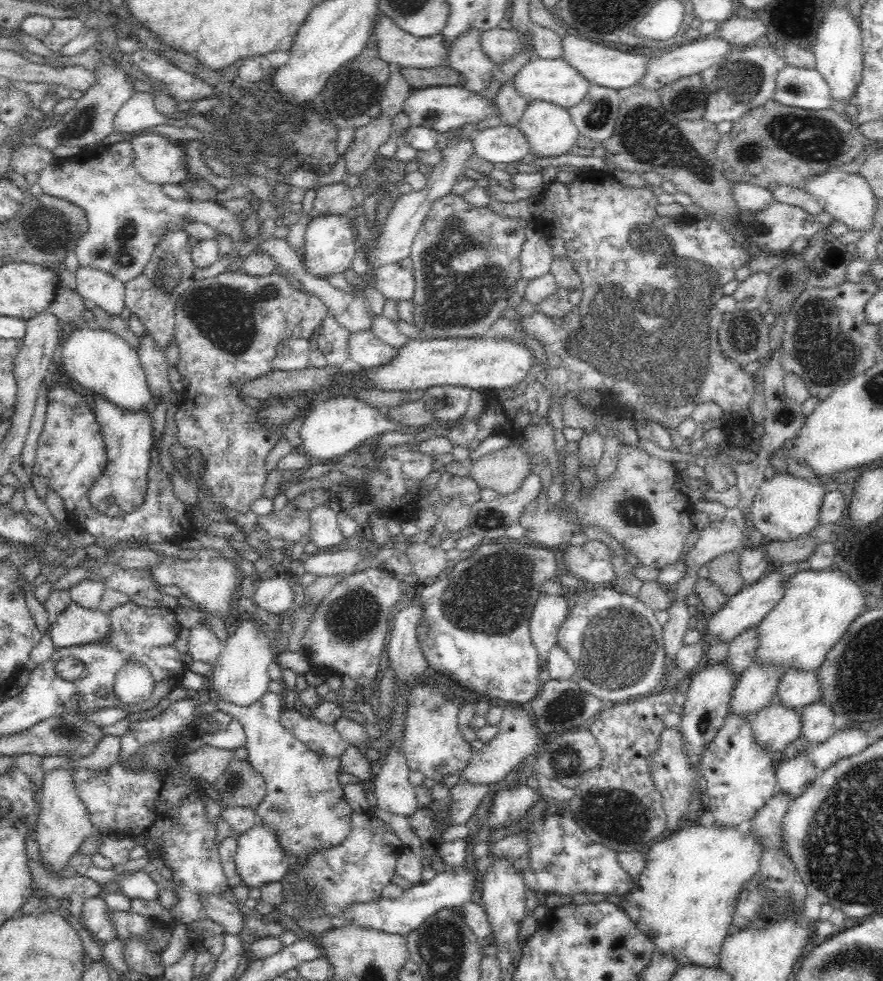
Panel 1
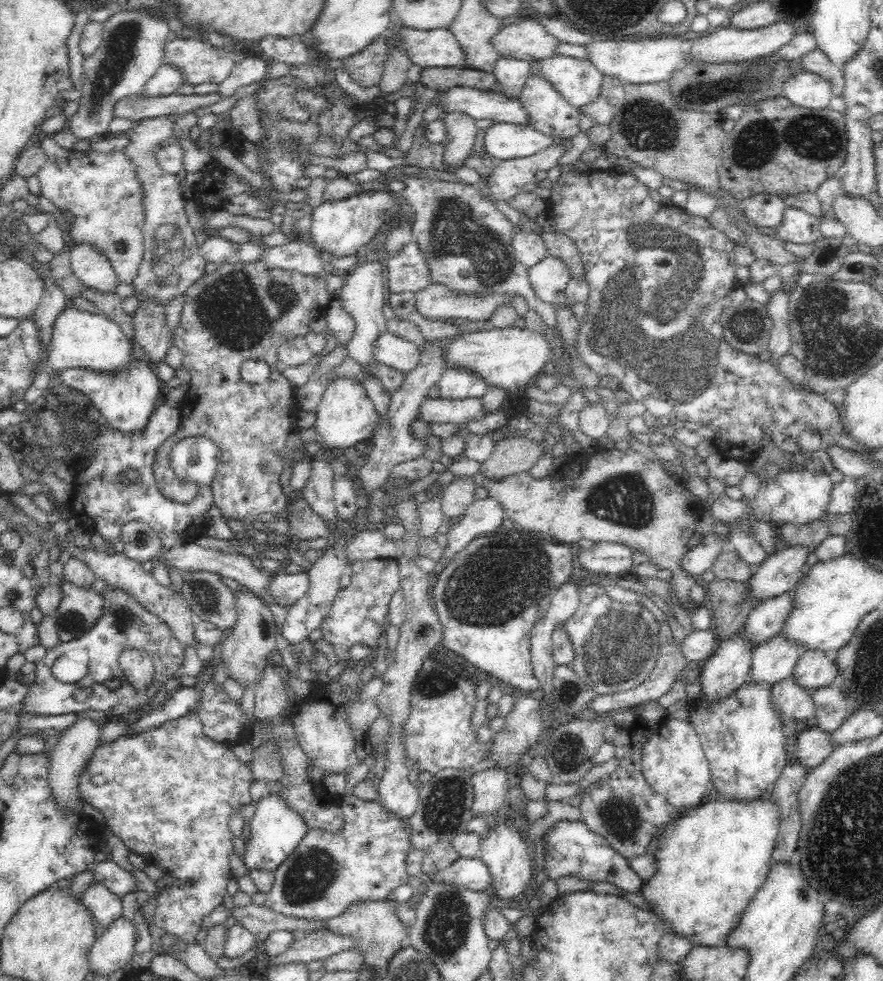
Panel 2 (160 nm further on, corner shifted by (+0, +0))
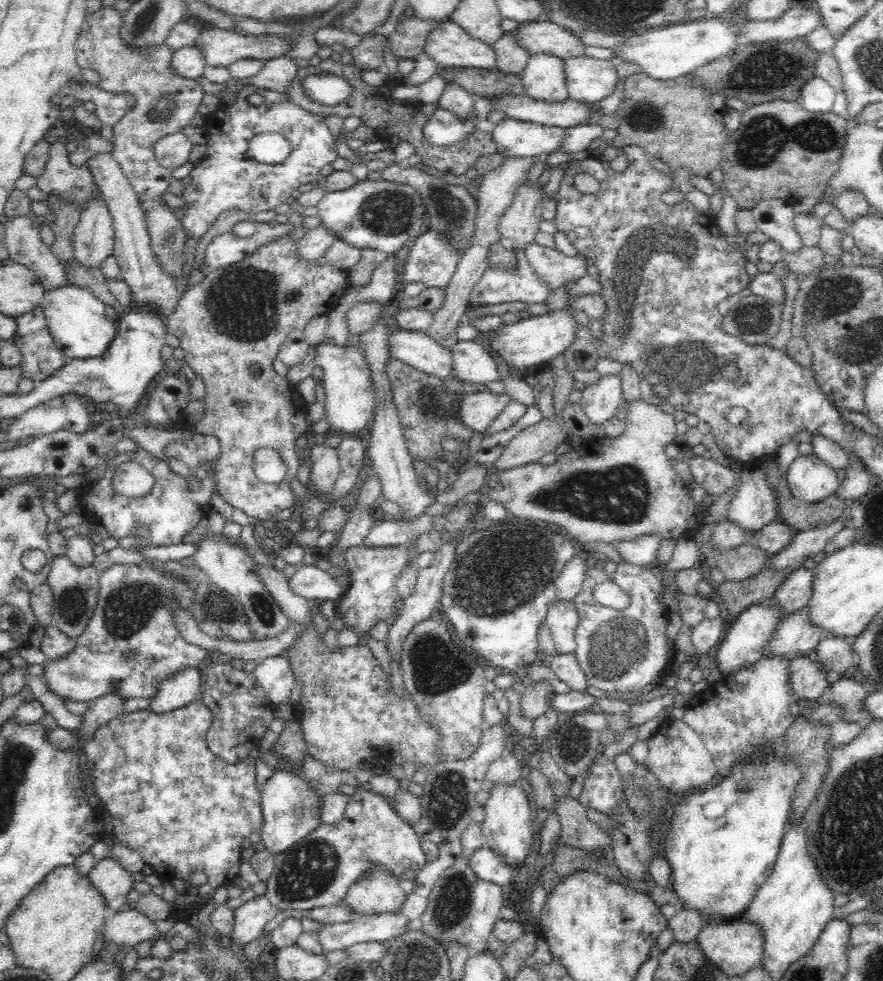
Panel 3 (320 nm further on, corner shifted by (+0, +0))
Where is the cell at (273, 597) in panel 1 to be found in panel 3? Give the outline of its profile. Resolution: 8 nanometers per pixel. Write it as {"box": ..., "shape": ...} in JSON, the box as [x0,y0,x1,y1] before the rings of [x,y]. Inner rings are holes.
{"box":[289,562,344,601],"shape":[[[309,562],[298,567],[289,579],[294,594],[304,598],[337,601],[344,593],[344,588],[334,577]]]}

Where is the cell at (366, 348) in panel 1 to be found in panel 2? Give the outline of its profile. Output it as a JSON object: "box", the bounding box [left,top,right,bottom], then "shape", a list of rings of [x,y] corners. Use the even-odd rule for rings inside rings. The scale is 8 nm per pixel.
{"box":[375,331,422,372],"shape":[[[390,331],[378,337],[375,344],[377,362],[391,366],[400,372],[410,372],[417,367],[422,349],[413,340],[396,336]]]}

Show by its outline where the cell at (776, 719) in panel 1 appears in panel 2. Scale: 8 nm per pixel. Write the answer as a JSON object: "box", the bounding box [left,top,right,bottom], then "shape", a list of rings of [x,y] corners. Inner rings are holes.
{"box":[772,676,816,724],"shape":[[[790,676],[784,680],[778,680],[772,686],[772,705],[778,709],[783,722],[796,720],[802,724],[816,712],[816,706],[812,701],[812,693],[802,687],[797,680]]]}

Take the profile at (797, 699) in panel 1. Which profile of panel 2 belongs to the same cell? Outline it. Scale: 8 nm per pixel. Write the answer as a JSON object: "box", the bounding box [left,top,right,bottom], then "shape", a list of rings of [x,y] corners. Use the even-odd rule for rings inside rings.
{"box":[791,650,840,692],"shape":[[[806,650],[800,655],[791,675],[800,683],[800,687],[813,692],[838,683],[840,671],[836,660],[826,657],[822,650]]]}

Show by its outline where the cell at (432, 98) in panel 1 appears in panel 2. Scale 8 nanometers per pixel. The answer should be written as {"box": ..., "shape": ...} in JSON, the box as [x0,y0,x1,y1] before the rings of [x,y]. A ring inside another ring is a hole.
{"box":[441,87,531,125],"shape":[[[468,87],[449,88],[448,90],[443,91],[441,102],[443,102],[444,113],[459,110],[459,112],[463,112],[472,118],[475,118],[475,120],[490,118],[494,123],[508,122],[510,124],[520,125],[531,124],[528,113],[520,100],[514,96],[506,96],[500,91],[485,91]]]}

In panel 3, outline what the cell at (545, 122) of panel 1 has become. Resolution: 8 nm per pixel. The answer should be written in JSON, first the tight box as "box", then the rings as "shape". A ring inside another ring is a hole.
{"box":[522,52,569,102],"shape":[[[549,52],[530,54],[527,59],[522,74],[524,94],[550,102],[566,100],[569,92],[564,76],[563,59]]]}

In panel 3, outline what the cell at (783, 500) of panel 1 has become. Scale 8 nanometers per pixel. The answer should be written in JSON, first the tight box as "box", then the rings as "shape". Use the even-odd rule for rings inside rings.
{"box":[785,454,837,502],"shape":[[[799,454],[789,465],[785,479],[790,492],[806,502],[818,502],[837,492],[837,469],[812,454]]]}

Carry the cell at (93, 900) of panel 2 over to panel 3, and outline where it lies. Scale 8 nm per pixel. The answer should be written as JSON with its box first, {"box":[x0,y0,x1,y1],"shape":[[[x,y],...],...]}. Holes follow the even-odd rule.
{"box":[87,854,134,913],"shape":[[[109,854],[96,860],[94,866],[87,873],[87,877],[106,899],[109,913],[123,908],[127,894],[134,884],[131,872]]]}

